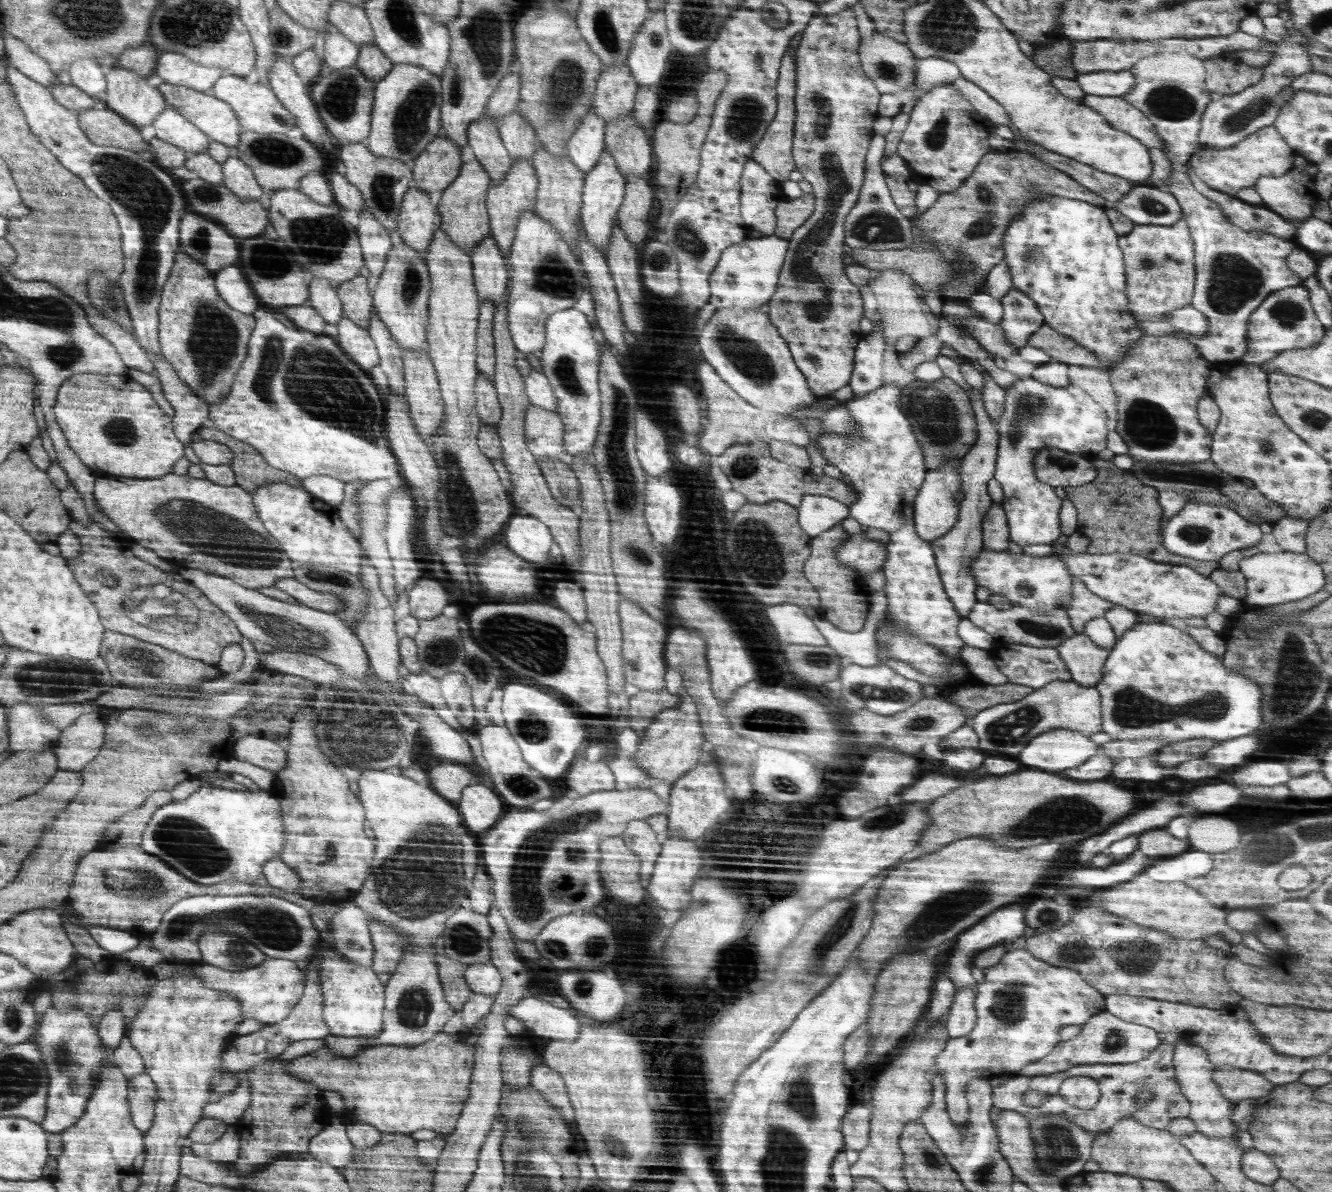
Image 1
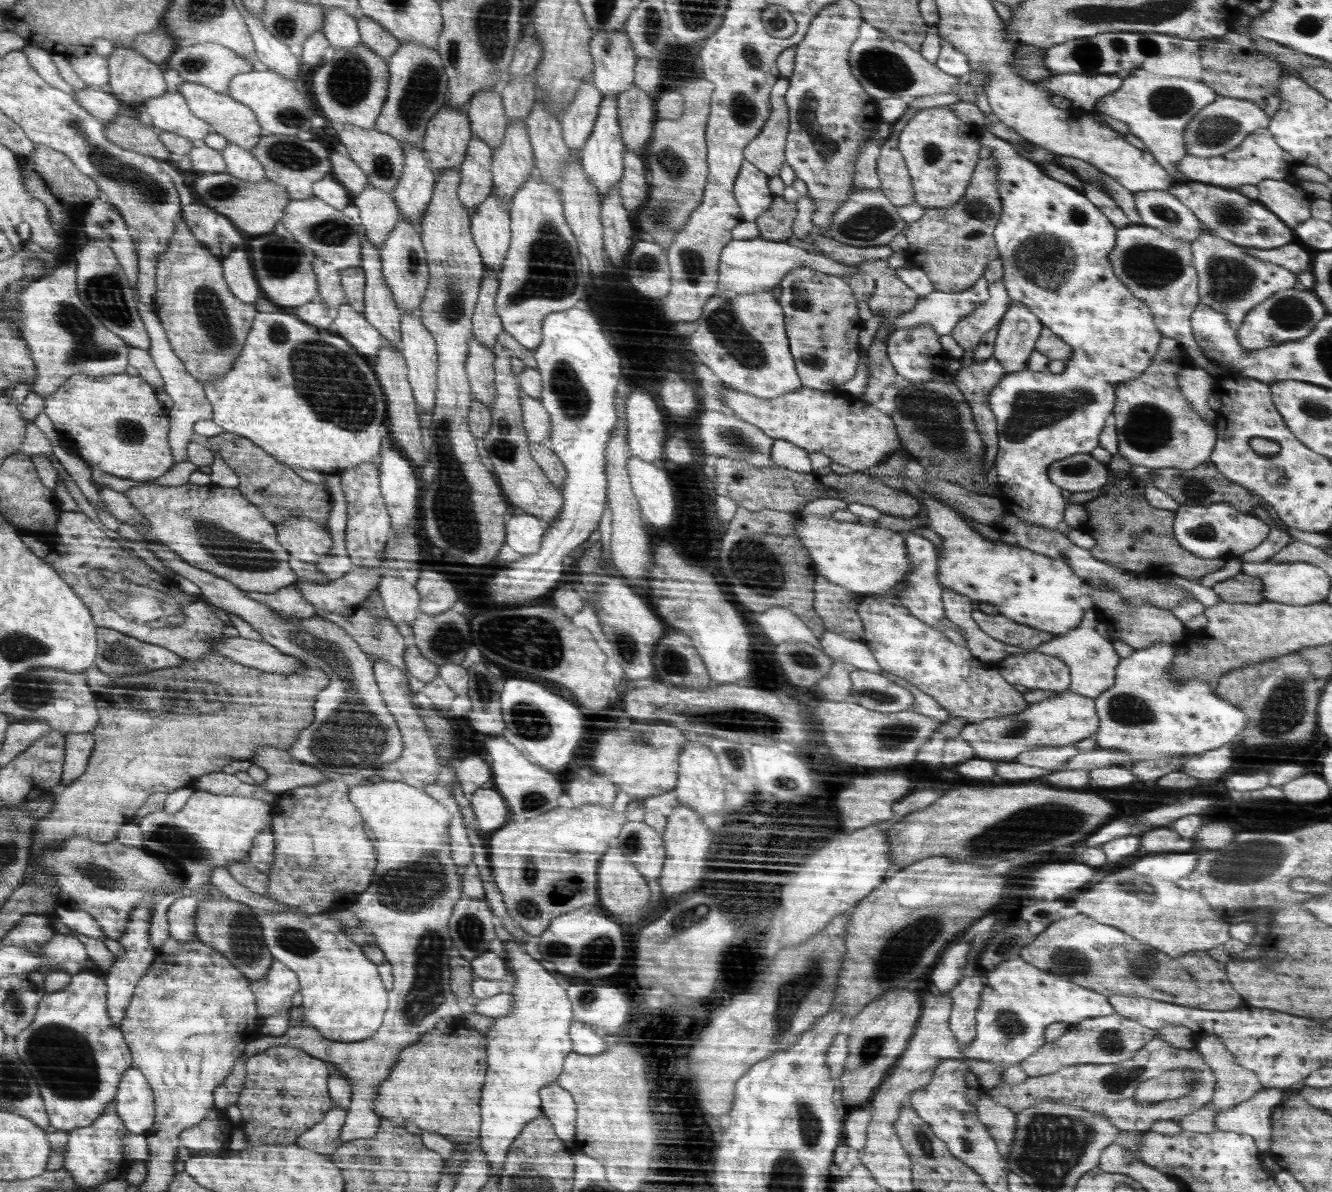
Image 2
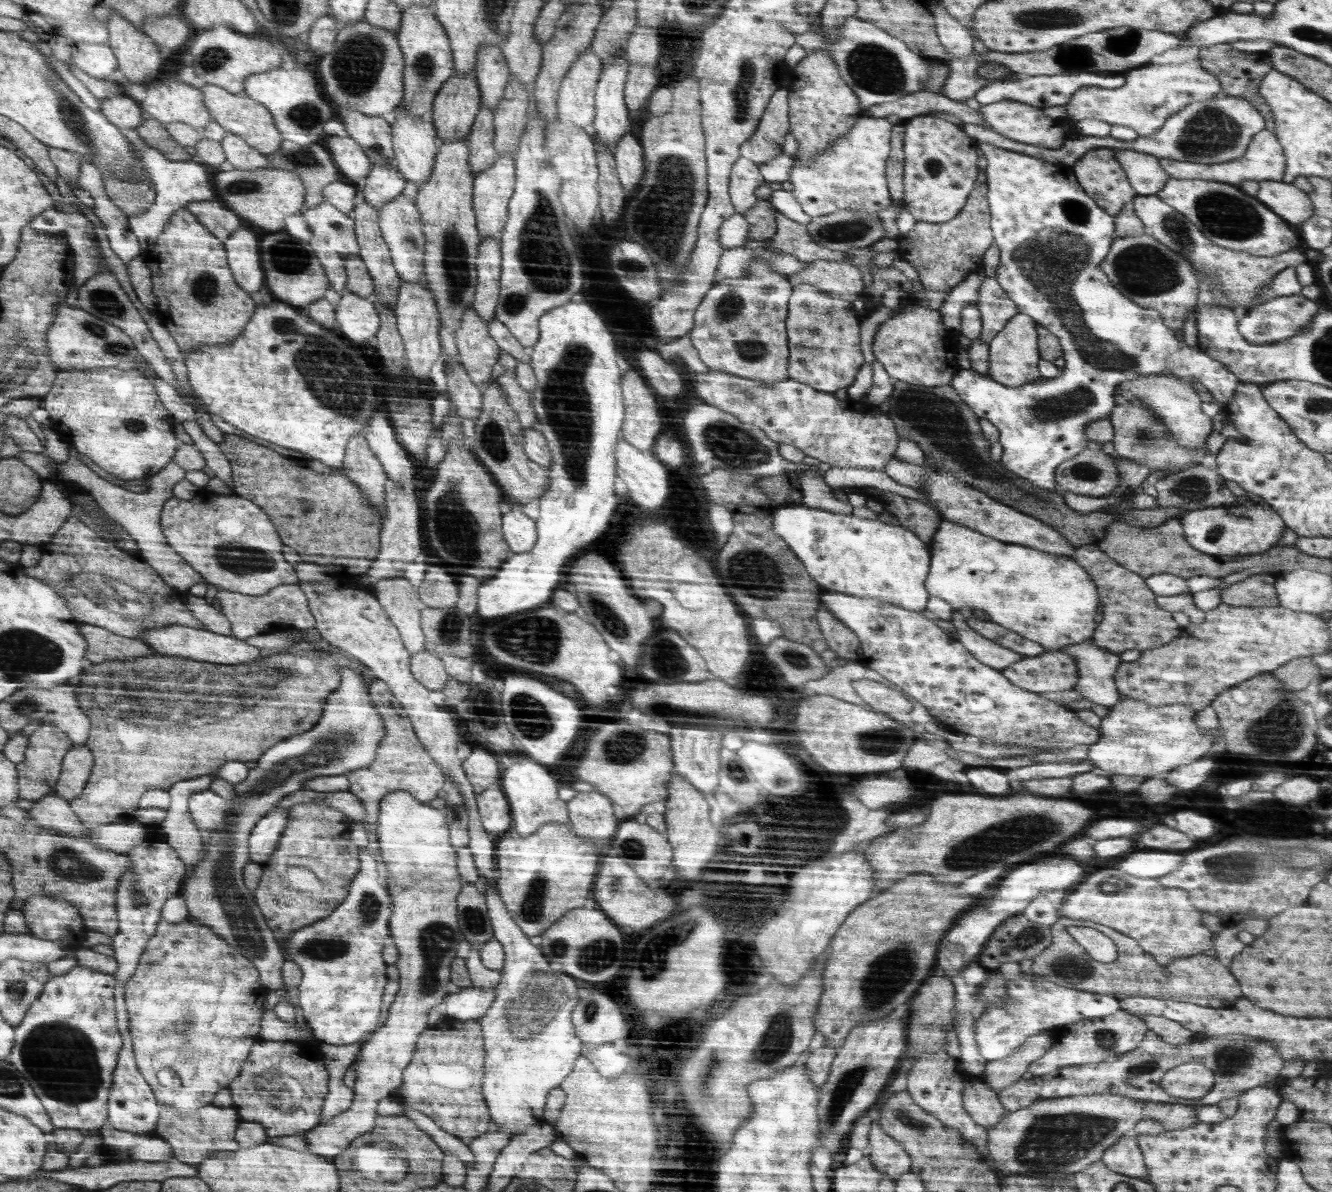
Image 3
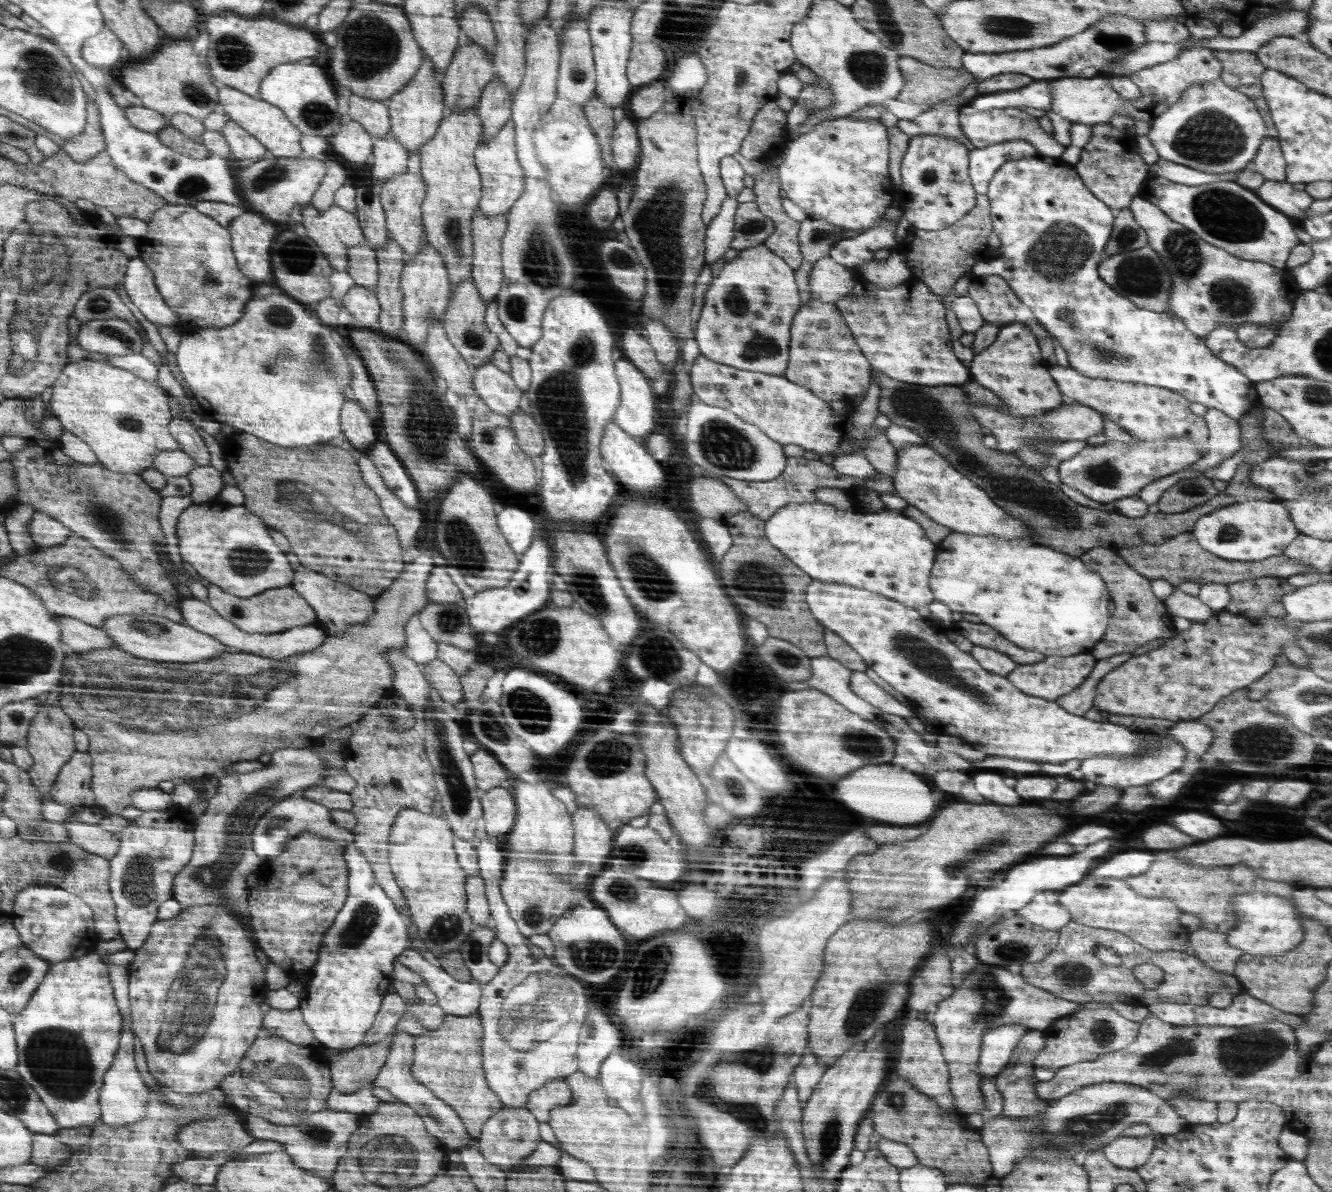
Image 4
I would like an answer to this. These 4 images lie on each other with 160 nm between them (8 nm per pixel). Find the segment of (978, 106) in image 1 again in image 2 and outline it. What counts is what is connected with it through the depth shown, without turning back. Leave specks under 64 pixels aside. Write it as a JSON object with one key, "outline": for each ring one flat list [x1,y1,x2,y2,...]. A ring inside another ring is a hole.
{"outline":[[863,21,859,33,850,49,849,63,856,82,862,90,875,101,901,98,908,103,917,96,959,94,964,102,975,102,975,91,972,84,962,82,958,77,946,74,935,64,930,63,919,51,912,50,900,39,892,38,881,30,876,30,868,22]]}

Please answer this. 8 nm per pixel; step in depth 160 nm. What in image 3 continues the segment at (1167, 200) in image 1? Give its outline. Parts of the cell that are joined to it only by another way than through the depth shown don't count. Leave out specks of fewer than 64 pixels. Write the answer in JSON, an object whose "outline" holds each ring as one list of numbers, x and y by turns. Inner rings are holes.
{"outline":[[1136,195,1131,201,1136,216,1142,221,1146,232,1172,252,1177,252,1188,259,1196,269,1196,274,1203,277,1200,278,1200,283,1204,283,1204,280,1208,277,1214,277,1214,281,1207,285,1209,287,1208,292,1218,288,1222,292,1222,296,1228,296,1228,300,1230,300,1230,303,1224,308,1240,312,1240,314,1247,313,1264,304,1264,301,1258,299,1260,288,1268,286,1272,278,1276,278,1281,270,1294,269,1305,263,1302,248,1292,249,1273,257,1259,257,1247,252,1233,251,1218,246,1208,240,1196,228,1196,225,1192,224,1181,212,1170,207,1159,196]]}

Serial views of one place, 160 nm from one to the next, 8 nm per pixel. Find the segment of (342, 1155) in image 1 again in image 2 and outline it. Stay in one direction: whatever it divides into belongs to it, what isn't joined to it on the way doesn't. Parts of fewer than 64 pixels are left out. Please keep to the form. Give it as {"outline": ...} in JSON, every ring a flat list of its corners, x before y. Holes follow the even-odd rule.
{"outline":[[332,1104,323,1120,300,1136,296,1144,312,1152,331,1156,343,1143,339,1136,342,1126,345,1125,346,1115,346,1110]]}

